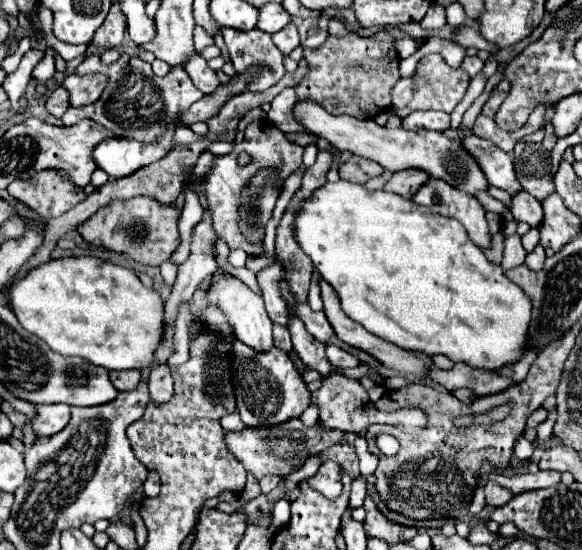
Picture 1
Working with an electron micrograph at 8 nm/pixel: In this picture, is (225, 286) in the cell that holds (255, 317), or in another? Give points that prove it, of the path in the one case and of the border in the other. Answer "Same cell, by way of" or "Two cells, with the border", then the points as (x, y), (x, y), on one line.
Same cell, by way of (244, 299)

